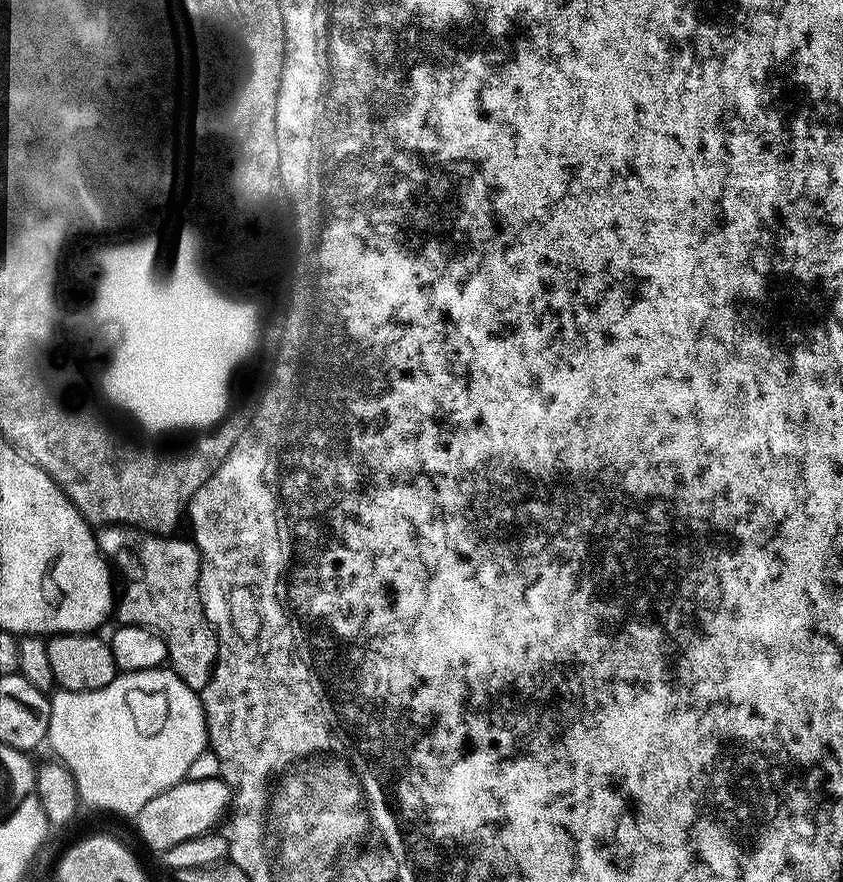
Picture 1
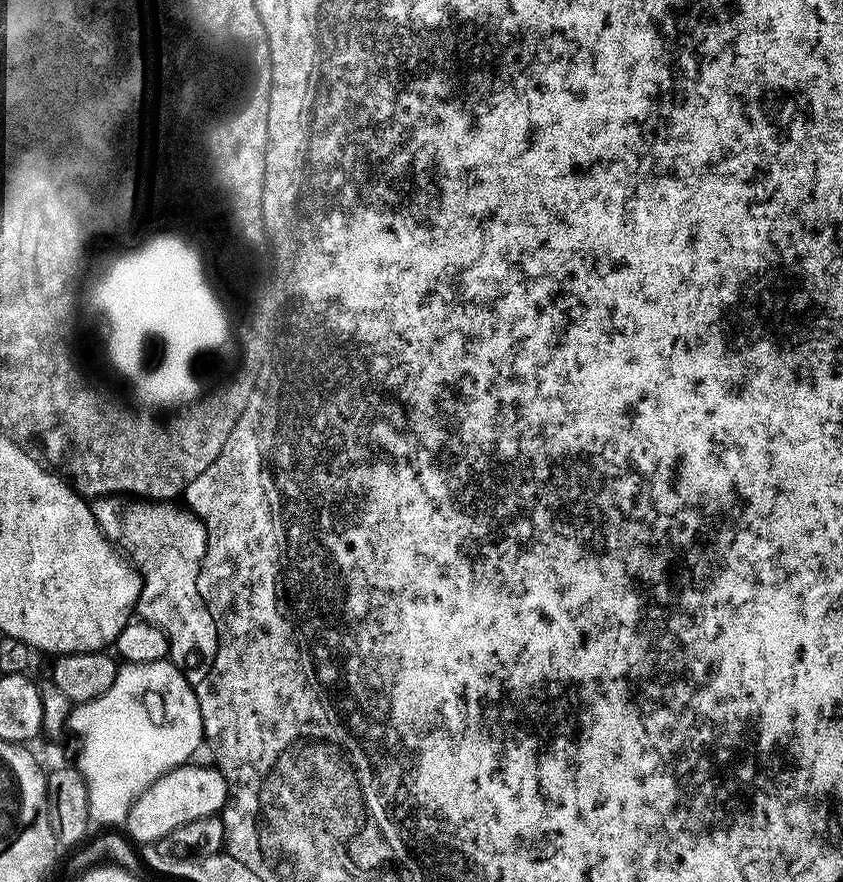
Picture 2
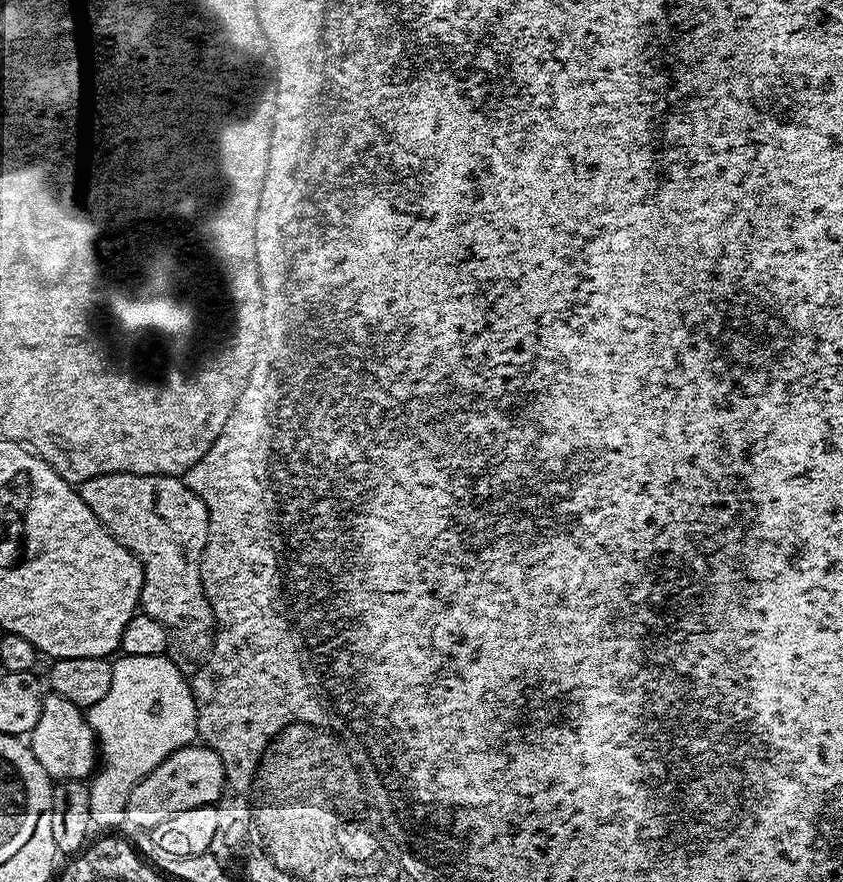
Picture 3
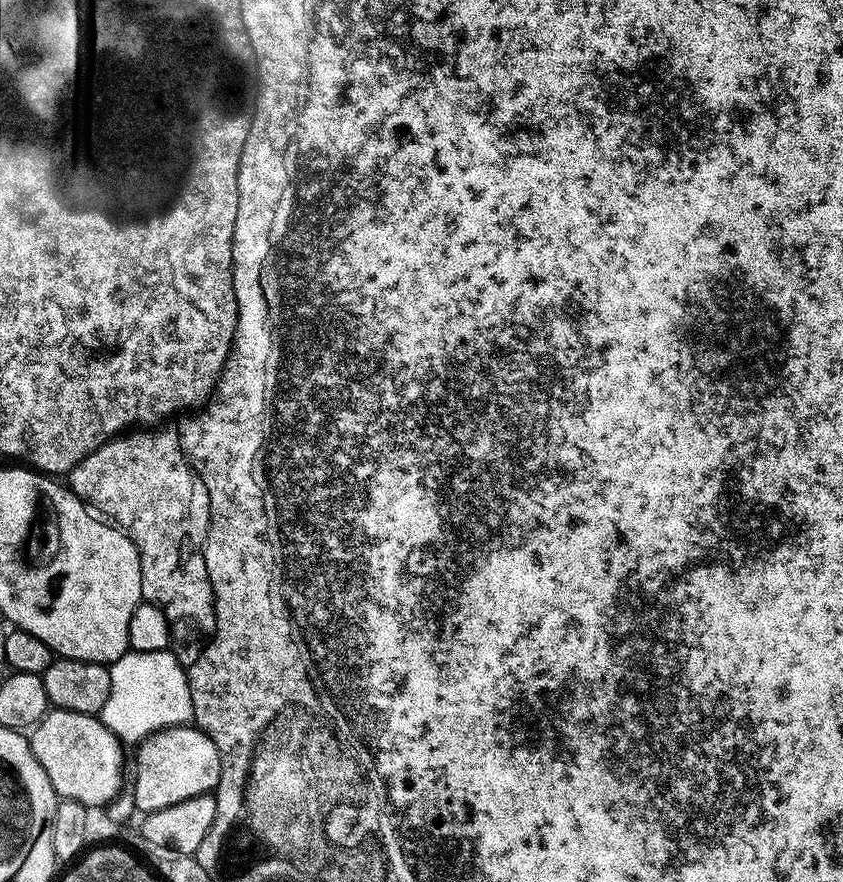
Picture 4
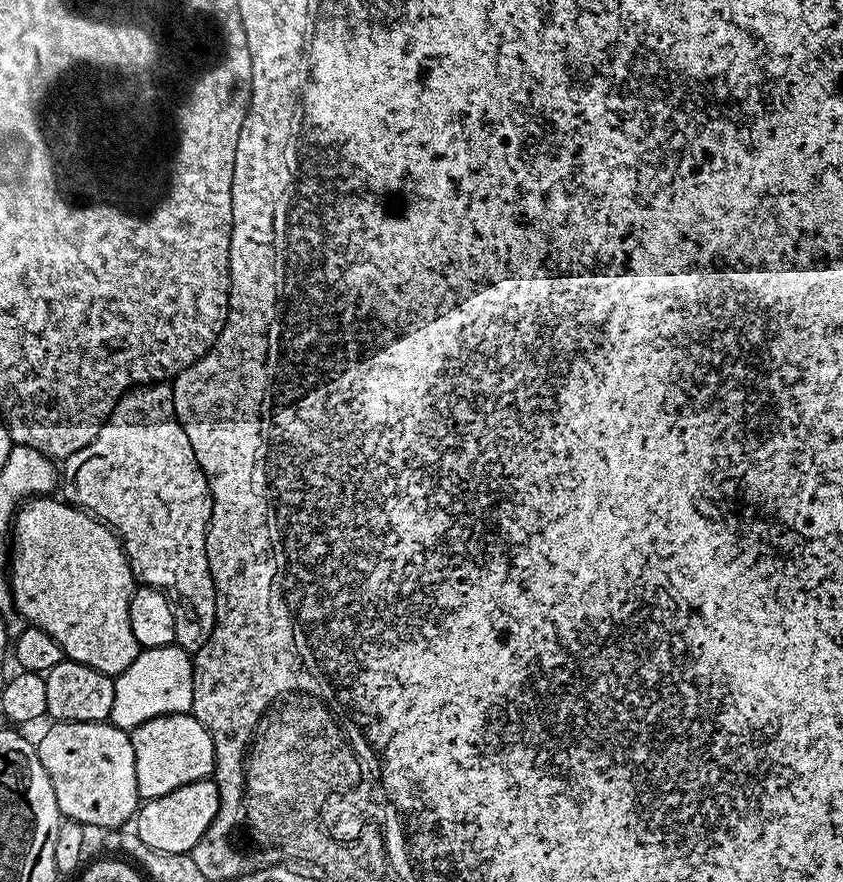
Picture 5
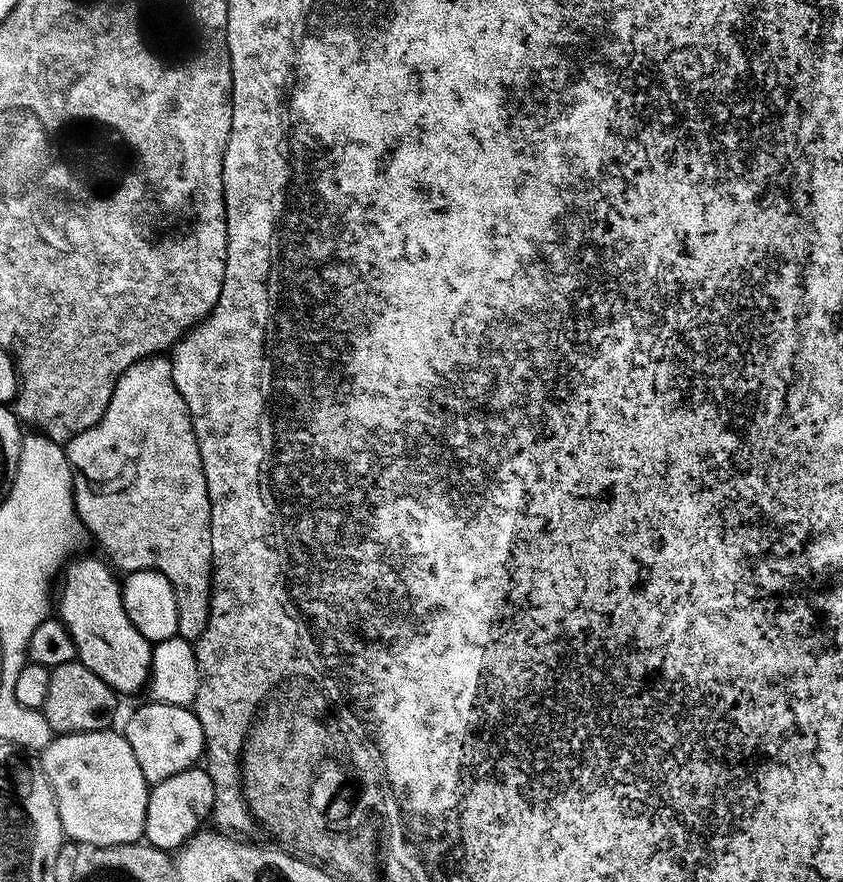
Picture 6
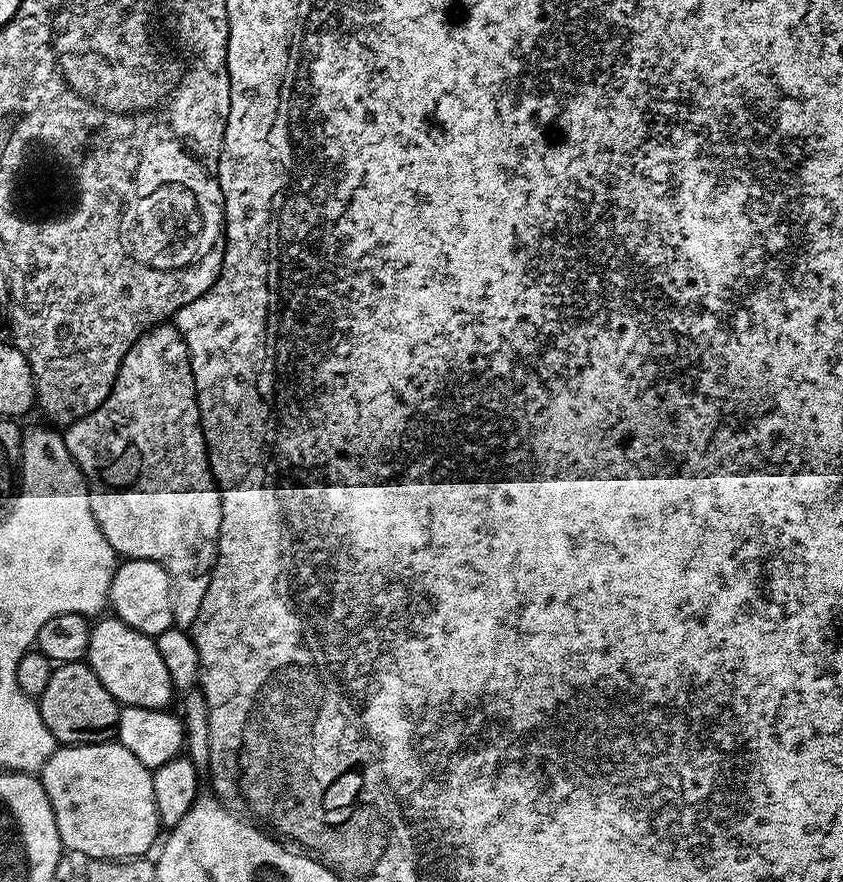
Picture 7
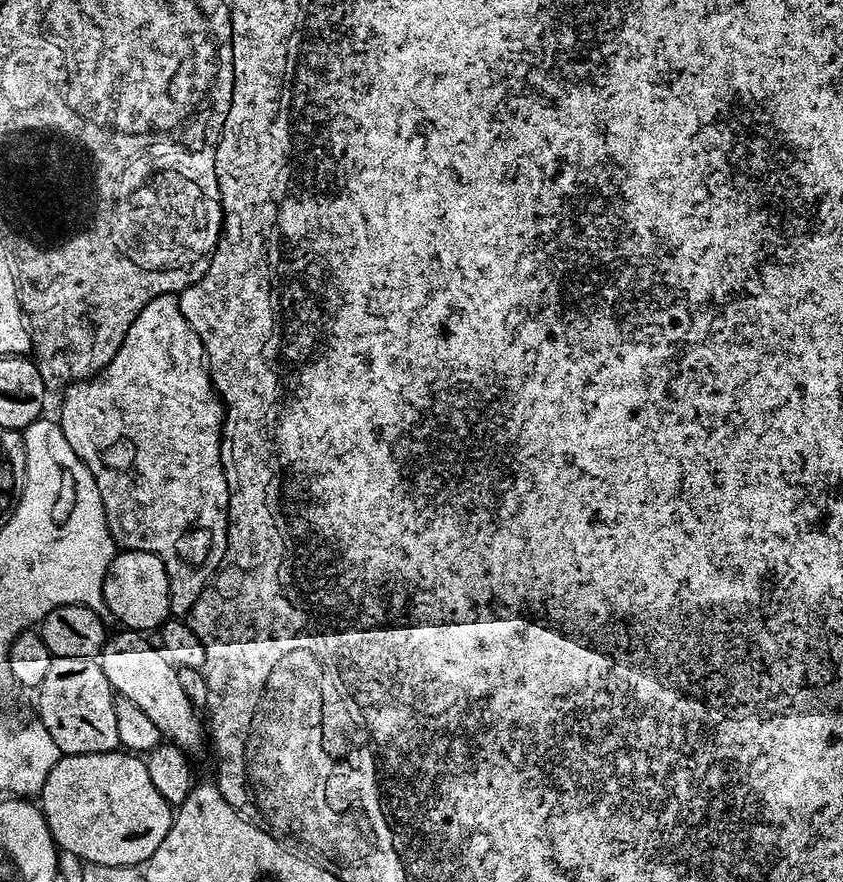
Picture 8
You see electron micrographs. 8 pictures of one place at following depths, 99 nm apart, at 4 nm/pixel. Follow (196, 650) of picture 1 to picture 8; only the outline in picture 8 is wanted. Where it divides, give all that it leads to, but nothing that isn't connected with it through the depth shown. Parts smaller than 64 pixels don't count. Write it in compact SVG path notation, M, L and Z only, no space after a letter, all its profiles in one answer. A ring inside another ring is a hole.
M175 295L159 296L154 298L147 304L145 308L138 314L138 318L134 318L134 322L130 326L130 330L126 334L126 338L122 342L122 346L118 350L118 354L114 354L114 358L103 370L96 373L90 380L77 380L75 384L69 384L63 389L62 395L64 395L64 401L60 404L60 416L58 415L58 423L62 434L66 434L66 442L70 442L70 446L74 449L74 454L78 454L78 458L86 466L86 470L90 470L90 474L94 478L94 482L98 486L100 491L100 497L102 498L102 506L104 507L104 513L106 514L106 522L108 523L108 529L112 535L113 540L121 549L129 552L149 552L154 554L162 561L166 566L166 574L168 575L168 593L170 594L170 612L173 617L184 618L191 613L194 602L198 602L198 598L202 594L202 590L206 585L211 582L212 575L220 568L222 558L226 554L226 546L228 545L228 483L226 482L226 474L224 473L224 467L222 466L222 458L220 457L220 438L222 435L222 429L224 426L224 406L219 396L216 395L216 389L212 386L212 379L208 375L208 368L206 365L206 353L204 347L200 342L200 335L195 332L194 329L189 326L184 317L182 304Z

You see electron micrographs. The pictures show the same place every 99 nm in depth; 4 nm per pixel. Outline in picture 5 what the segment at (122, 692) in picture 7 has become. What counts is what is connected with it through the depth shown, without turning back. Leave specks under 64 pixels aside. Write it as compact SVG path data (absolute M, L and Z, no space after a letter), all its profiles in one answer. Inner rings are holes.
M45 494L29 499L13 519L10 529L12 607L17 613L21 612L19 615L31 627L46 630L46 634L62 646L67 659L115 678L142 650L134 638L134 630L130 630L130 598L134 591L132 567L120 545L120 537L108 525L83 508L52 498Z

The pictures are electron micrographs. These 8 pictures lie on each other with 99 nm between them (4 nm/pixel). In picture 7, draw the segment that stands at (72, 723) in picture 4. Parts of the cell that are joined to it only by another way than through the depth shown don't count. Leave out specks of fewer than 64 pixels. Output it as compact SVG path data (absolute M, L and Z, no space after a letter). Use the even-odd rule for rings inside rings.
M118 742L102 744L69 744L57 747L39 773L44 783L50 806L58 826L60 843L69 853L84 856L88 860L126 860L140 858L152 848L156 835L162 832L158 818L158 806L154 802L152 772L130 750Z

